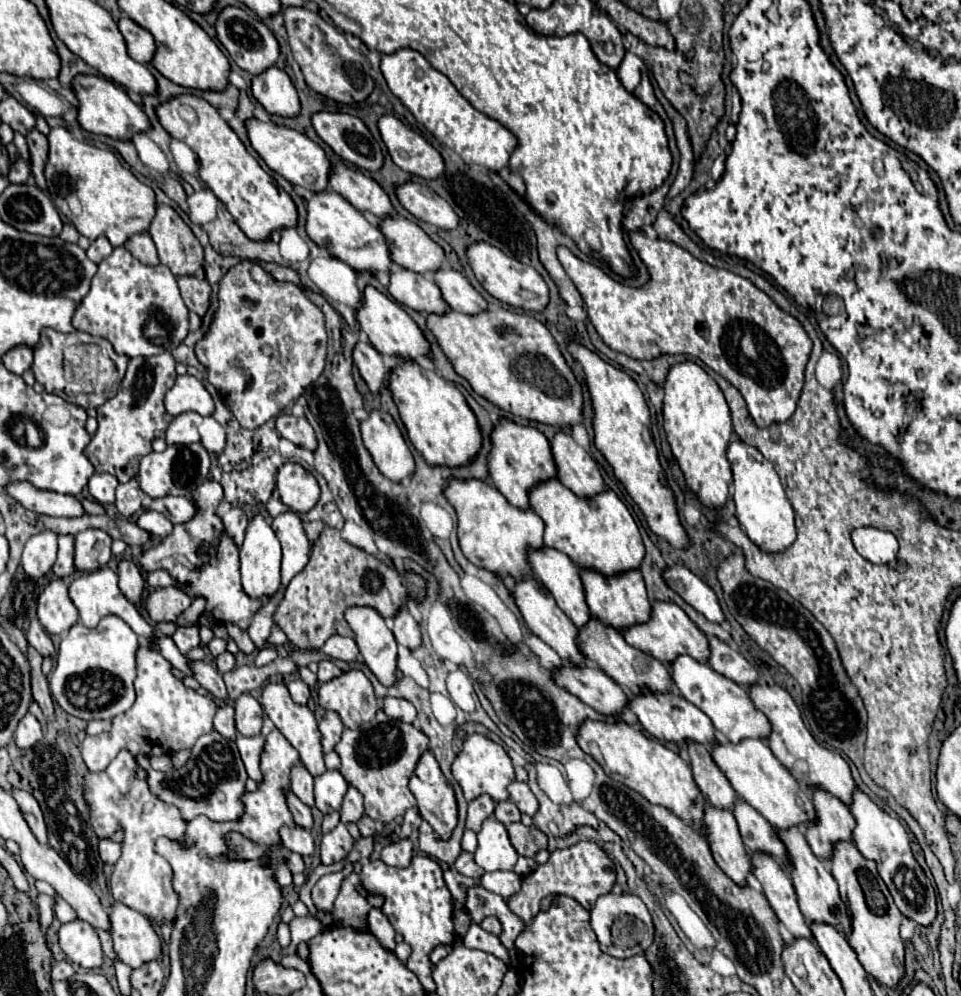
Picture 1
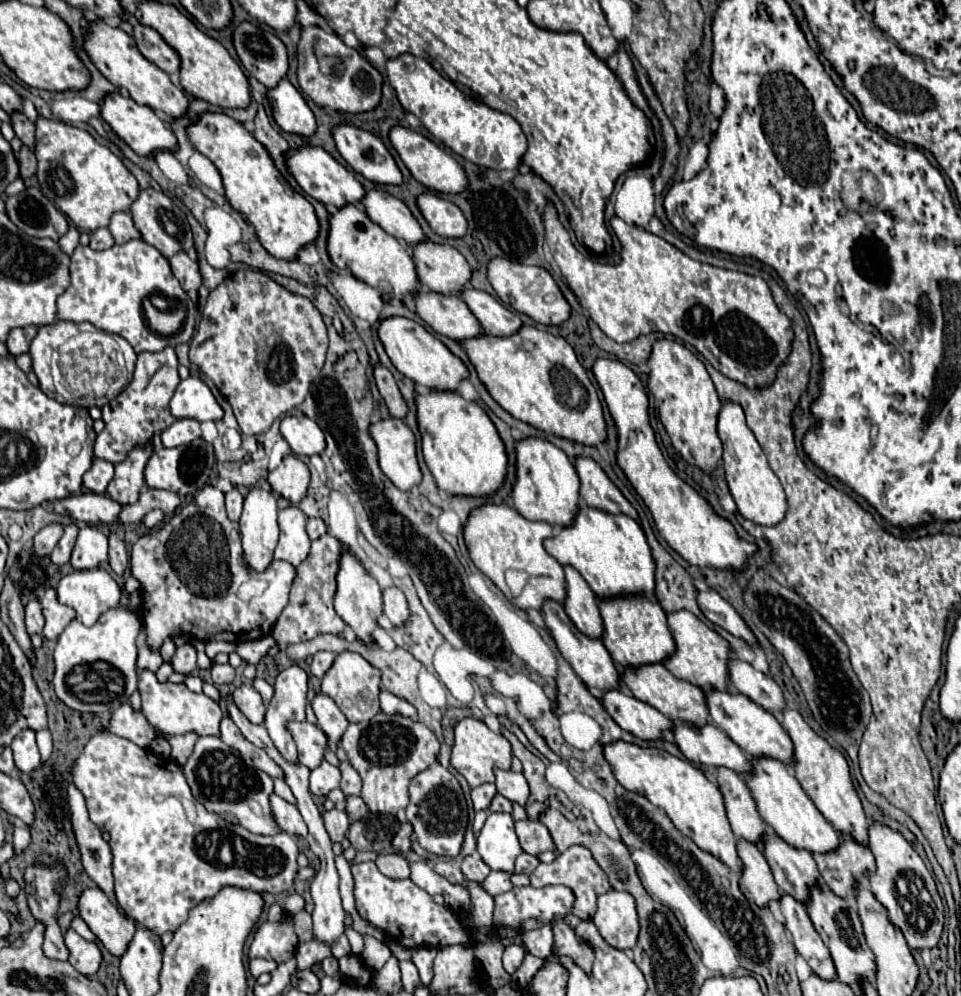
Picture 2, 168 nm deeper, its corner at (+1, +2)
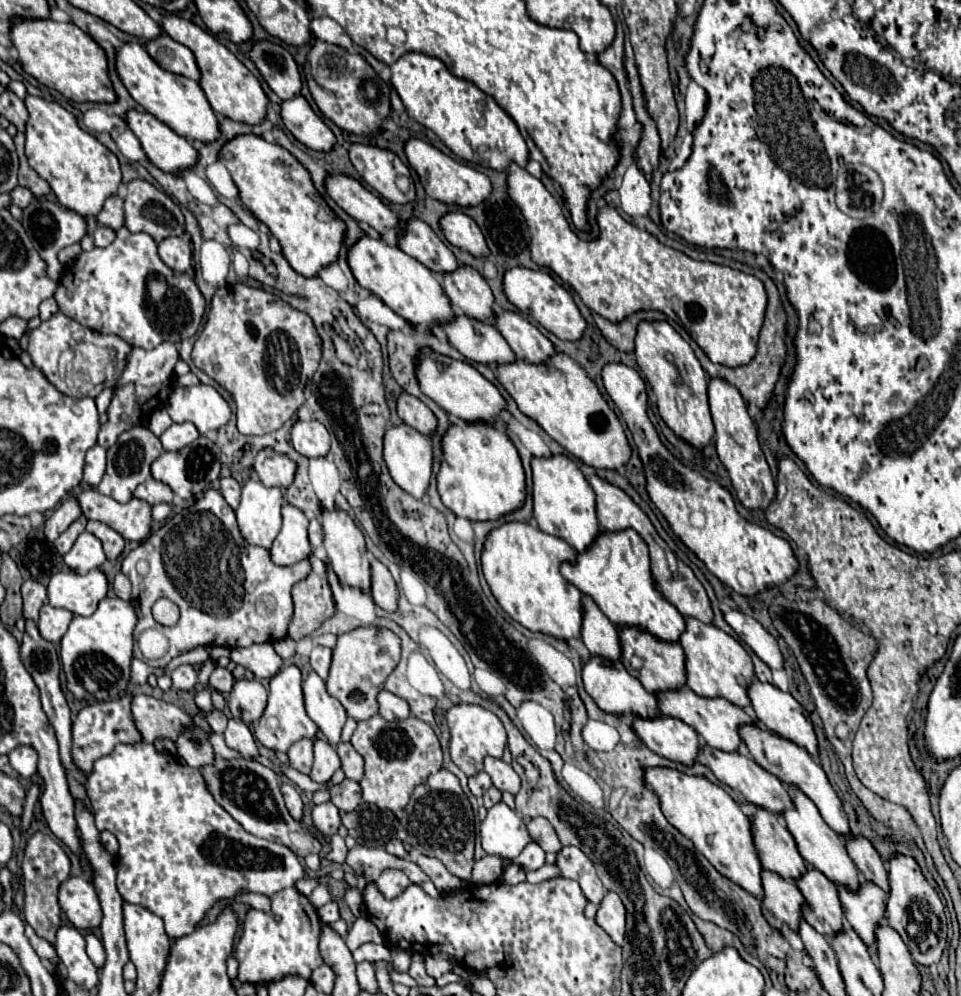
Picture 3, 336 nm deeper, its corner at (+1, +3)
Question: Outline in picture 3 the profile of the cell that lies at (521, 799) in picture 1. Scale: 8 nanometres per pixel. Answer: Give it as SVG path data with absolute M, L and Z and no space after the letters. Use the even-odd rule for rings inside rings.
M487 756L485 758L485 772L491 776L491 782L493 782L493 786L497 790L501 790L501 792L507 790L511 794L517 794L519 792L521 778L515 774L515 770L507 762L503 762L499 758Z

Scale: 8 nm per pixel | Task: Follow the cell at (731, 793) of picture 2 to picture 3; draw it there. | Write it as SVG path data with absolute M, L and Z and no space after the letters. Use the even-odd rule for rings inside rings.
M757 808L753 822L753 838L765 870L779 874L785 880L797 880L807 872L807 862L797 850L795 838L777 814Z

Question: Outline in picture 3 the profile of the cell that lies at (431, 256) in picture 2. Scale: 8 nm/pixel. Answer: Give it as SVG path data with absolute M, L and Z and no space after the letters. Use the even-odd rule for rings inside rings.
M461 266L457 272L443 274L443 288L455 312L475 320L495 318L493 292L477 270Z

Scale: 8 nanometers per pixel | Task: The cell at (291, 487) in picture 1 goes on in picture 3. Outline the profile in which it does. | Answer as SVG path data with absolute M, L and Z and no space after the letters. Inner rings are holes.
M263 448L253 462L255 472L259 474L259 480L265 486L279 486L287 488L293 482L297 464L291 462L285 454L277 454L271 448Z

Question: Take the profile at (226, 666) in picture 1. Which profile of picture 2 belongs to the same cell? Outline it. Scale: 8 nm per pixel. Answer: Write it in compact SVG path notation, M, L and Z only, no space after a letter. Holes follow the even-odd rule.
M213 663L211 667L211 677L217 685L229 685L233 679L235 679L235 669L227 663L227 665L219 665L219 663Z

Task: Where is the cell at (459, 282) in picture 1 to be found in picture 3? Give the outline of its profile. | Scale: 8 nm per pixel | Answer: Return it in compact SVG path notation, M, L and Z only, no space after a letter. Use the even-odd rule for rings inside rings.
M501 312L495 318L495 328L503 334L503 338L509 342L517 358L531 362L531 364L543 364L551 356L557 354L553 342L545 338L537 326L533 326L527 318L515 314L515 312Z

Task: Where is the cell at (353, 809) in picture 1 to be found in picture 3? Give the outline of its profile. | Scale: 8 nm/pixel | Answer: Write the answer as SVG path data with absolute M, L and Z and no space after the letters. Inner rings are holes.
M339 742L337 744L337 754L341 758L341 768L347 778L361 780L363 776L363 758L357 754L357 750L351 746L351 742Z

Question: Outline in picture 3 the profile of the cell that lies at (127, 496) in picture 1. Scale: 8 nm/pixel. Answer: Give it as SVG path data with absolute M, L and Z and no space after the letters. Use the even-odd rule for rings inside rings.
M133 426L131 430L125 430L117 442L107 450L107 470L103 480L99 482L97 490L101 494L107 494L115 498L117 502L127 502L133 496L133 490L143 484L151 476L151 464L159 454L163 452L161 440L147 428L147 426Z

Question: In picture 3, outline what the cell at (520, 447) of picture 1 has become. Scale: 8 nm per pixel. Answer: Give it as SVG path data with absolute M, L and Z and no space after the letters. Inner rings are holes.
M565 454L551 458L533 458L533 516L545 534L563 538L575 552L585 552L601 534L595 514L595 492Z

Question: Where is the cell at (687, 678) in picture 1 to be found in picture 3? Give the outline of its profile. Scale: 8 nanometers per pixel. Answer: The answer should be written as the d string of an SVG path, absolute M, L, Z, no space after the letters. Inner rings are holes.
M747 724L745 728L741 728L741 738L745 742L745 746L749 748L751 756L755 758L755 762L759 766L763 766L767 772L775 774L781 782L785 784L791 784L791 786L797 786L809 800L815 802L815 806L819 808L823 820L843 838L849 838L851 836L851 828L849 828L849 820L843 812L843 806L841 806L841 800L839 796L835 794L833 786L829 784L825 772L821 766L817 766L817 762L797 744L789 742L789 740L783 740L779 738L777 734L765 730L765 728L759 728L759 724Z

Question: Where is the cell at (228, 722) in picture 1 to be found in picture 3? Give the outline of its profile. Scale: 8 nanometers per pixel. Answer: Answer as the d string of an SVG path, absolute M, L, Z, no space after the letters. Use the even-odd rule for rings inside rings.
M229 720L227 730L223 732L223 738L229 748L241 752L245 758L247 756L257 756L257 742L251 732L251 728L241 722L241 720Z

